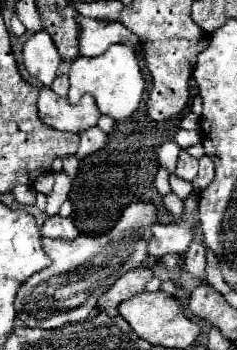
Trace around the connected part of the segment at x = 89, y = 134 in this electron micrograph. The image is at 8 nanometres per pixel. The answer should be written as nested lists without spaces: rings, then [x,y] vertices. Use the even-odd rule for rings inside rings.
[[[93,127],[93,129],[85,131],[85,135],[79,135],[79,137],[81,137],[79,151],[77,151],[77,159],[79,161],[83,157],[95,153],[95,151],[101,151],[101,147],[105,147],[105,143],[107,143],[107,135],[99,127]]]

